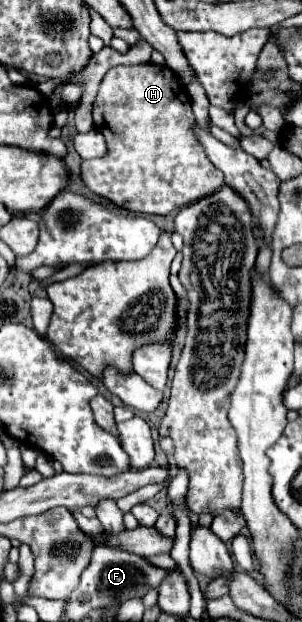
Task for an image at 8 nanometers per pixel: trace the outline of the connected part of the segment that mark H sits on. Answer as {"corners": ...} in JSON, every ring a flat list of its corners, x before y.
{"corners":[[118,65,112,67,102,83,94,101,94,125,106,137,108,155,82,163,82,181,94,193,126,207,132,213,168,215,184,205,212,195,224,185,224,175,208,161,204,149,196,141,192,129,194,115,190,99,178,75,166,65]]}

